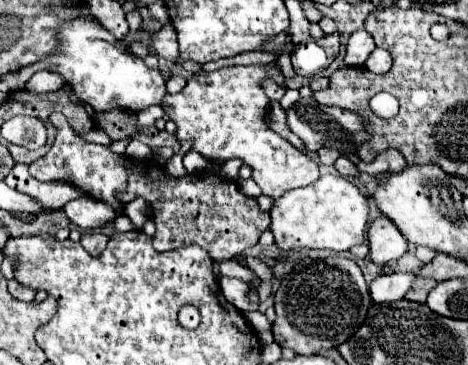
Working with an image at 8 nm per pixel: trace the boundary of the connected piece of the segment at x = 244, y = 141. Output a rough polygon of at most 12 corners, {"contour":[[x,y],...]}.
{"contour":[[265,70],[193,74],[167,94],[177,142],[243,160],[265,196],[309,186],[313,158],[267,126]]}

